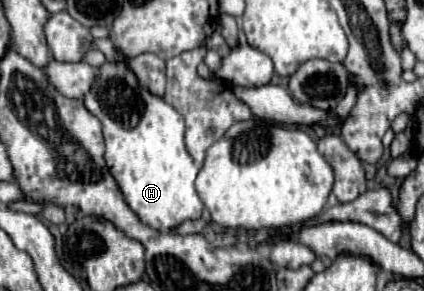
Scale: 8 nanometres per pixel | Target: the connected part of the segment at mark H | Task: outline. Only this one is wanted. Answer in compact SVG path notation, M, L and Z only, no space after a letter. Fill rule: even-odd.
M104 63L98 69L98 79L90 93L84 95L84 105L102 121L102 133L106 141L104 159L114 175L120 191L126 197L130 209L140 217L142 223L150 225L156 231L168 233L174 231L188 219L200 219L204 211L204 203L194 187L194 179L198 175L198 167L194 165L186 145L184 145L184 117L168 105L164 99L152 95L142 89L136 79L132 79L132 71L124 63Z

